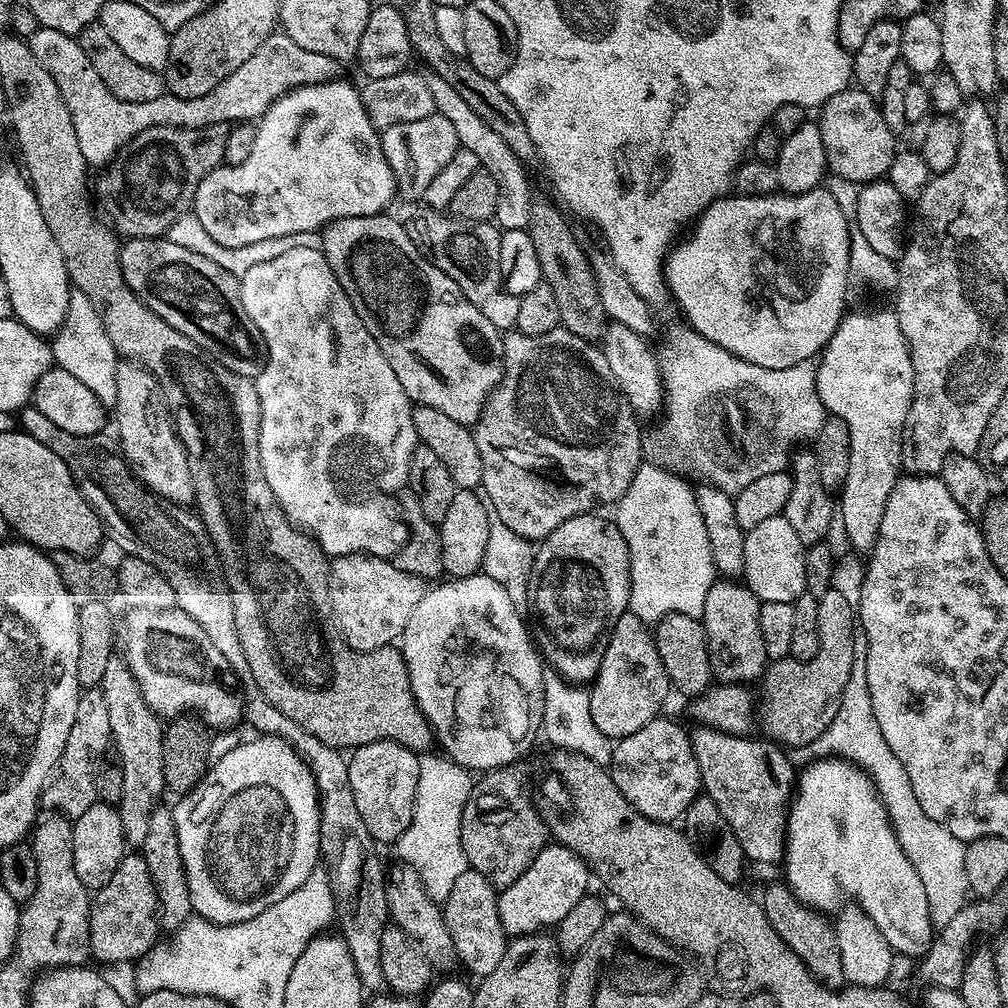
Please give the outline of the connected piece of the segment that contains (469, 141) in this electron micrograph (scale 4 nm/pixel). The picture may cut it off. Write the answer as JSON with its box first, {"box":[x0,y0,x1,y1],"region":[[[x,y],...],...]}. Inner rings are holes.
{"box":[427,75,534,229],"region":[[[429,75],[427,81],[430,94],[434,94],[436,111],[454,125],[460,147],[471,150],[478,158],[481,169],[490,173],[494,182],[498,182],[498,210],[494,217],[495,223],[501,229],[527,228],[534,197],[528,190],[528,176],[524,173],[527,172],[526,165],[518,159],[514,150],[510,150],[510,146],[506,146],[506,142],[502,142],[498,134],[494,134],[494,130],[490,130],[490,126],[486,126],[486,122],[482,122],[482,118],[478,118],[478,114],[474,114],[474,110],[470,110],[470,106],[466,106],[466,102],[462,102],[462,98],[450,86],[446,86],[446,82],[442,82],[442,78]]]}

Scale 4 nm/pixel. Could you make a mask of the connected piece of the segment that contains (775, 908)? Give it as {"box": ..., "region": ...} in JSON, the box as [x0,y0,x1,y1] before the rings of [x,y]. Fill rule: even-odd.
{"box":[762,883,845,988],"region":[[[779,883],[770,885],[765,890],[764,896],[762,895],[764,913],[770,926],[774,926],[778,938],[782,938],[782,942],[786,942],[786,946],[790,946],[790,950],[794,950],[798,958],[802,958],[802,962],[812,971],[817,980],[830,988],[841,987],[845,979],[842,974],[842,954],[838,951],[835,923],[825,913],[809,908],[807,904],[800,901],[787,883]]]}

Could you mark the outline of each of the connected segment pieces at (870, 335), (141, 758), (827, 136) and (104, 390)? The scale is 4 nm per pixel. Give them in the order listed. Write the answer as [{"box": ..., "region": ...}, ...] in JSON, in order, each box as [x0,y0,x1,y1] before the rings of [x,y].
[{"box":[816,307,914,554],"region":[[[891,307],[872,308],[869,312],[849,311],[845,315],[818,357],[816,389],[825,413],[846,422],[846,430],[850,430],[850,474],[846,474],[846,482],[838,492],[838,516],[846,528],[847,543],[852,548],[856,547],[853,549],[857,553],[868,554],[876,545],[886,502],[902,472],[900,447],[903,449],[906,444],[904,423],[908,411],[912,409],[914,390],[912,355],[902,334],[902,326],[898,324],[898,318]]]},{"box":[98,654,166,850],"region":[[[114,654],[110,662],[106,662],[106,674],[102,674],[102,682],[98,687],[106,698],[106,710],[110,710],[111,743],[114,745],[114,752],[120,755],[118,763],[122,770],[122,798],[118,811],[124,831],[124,843],[129,849],[136,850],[143,845],[150,818],[161,803],[160,795],[165,795],[166,792],[162,774],[165,725],[142,698],[142,690],[123,655]]]},{"box":[818,86,898,186],"region":[[[849,86],[844,91],[834,94],[819,109],[818,123],[822,130],[822,146],[826,146],[826,162],[828,172],[838,179],[848,179],[850,182],[863,186],[887,177],[890,166],[898,151],[897,133],[886,126],[886,118],[882,118],[880,105],[861,88]]]},{"box":[51,290,118,406],"region":[[[75,290],[68,293],[68,309],[64,321],[51,337],[52,359],[55,367],[70,370],[90,394],[94,394],[101,404],[112,406],[116,403],[116,366],[118,353],[116,347],[106,338],[106,330],[98,318],[98,310],[90,306],[90,298]]]}]

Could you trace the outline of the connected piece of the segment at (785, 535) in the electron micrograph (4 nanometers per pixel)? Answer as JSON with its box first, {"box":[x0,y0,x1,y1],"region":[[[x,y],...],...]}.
{"box":[743,515,808,603],"region":[[[784,515],[766,518],[758,526],[744,533],[744,575],[743,583],[761,602],[796,603],[808,586],[806,578],[805,545],[798,538],[794,526],[786,522]]]}

